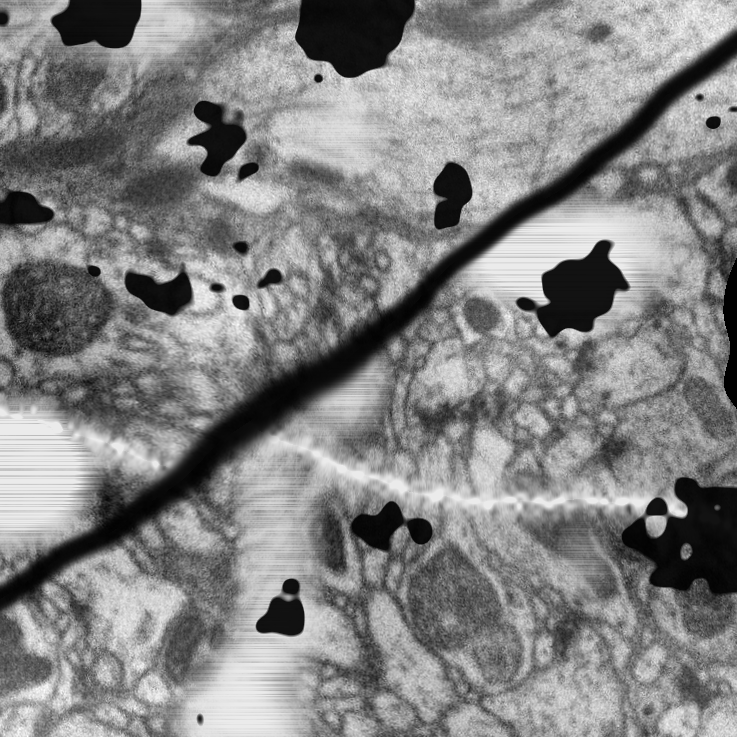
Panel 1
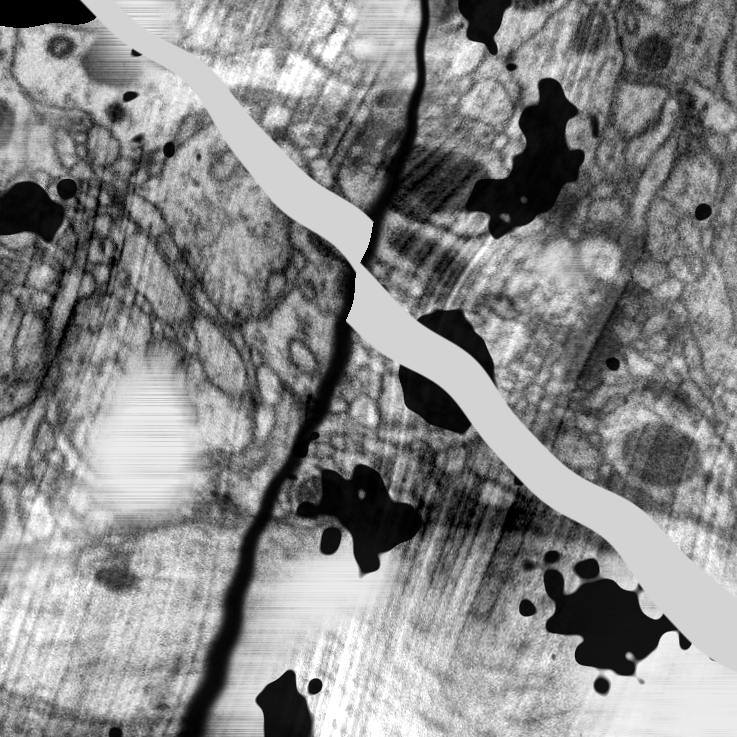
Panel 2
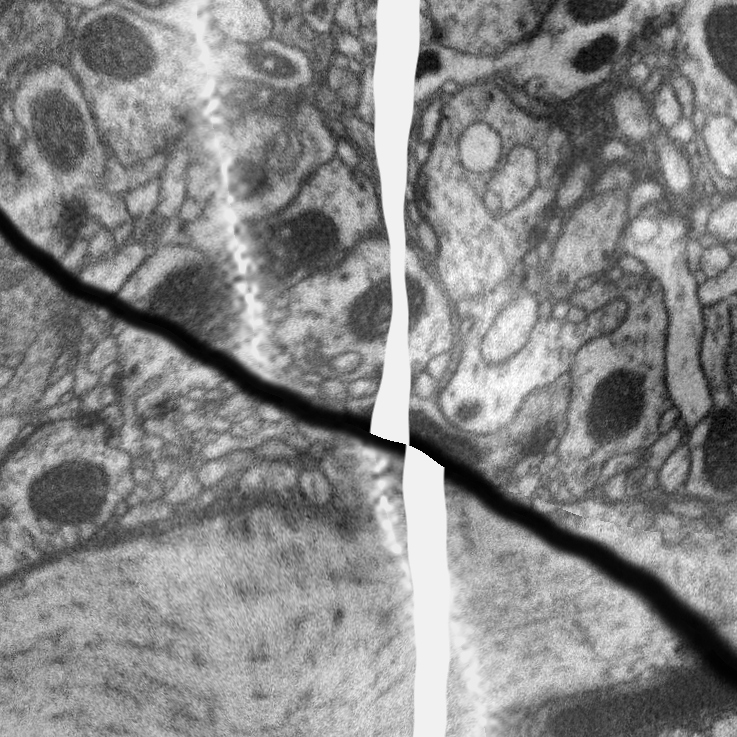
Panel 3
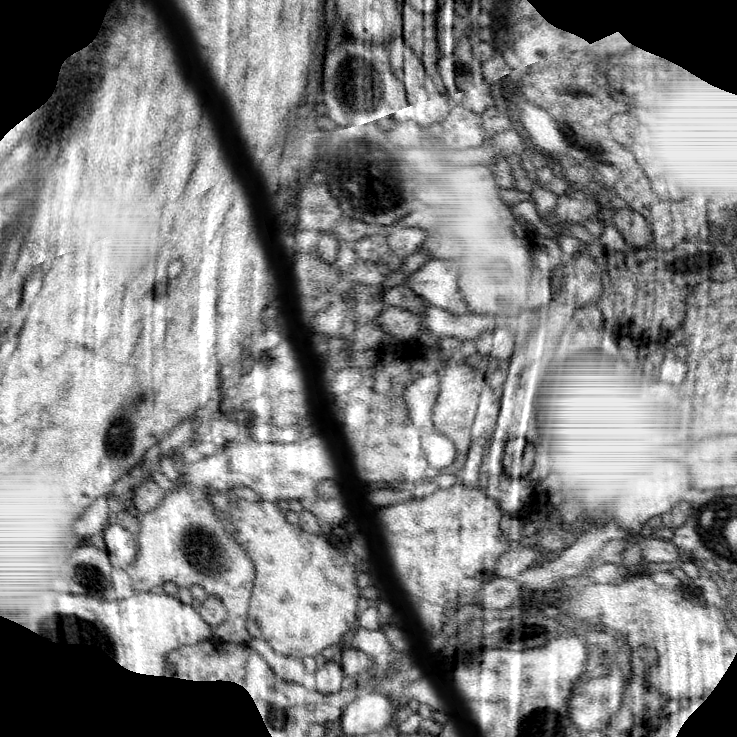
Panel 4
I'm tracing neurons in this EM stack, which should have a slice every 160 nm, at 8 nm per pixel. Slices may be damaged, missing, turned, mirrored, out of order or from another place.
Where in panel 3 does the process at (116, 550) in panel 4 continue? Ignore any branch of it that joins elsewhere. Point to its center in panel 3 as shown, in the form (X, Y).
(673, 472)

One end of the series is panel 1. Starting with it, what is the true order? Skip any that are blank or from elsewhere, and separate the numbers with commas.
1, 4, 2, 3

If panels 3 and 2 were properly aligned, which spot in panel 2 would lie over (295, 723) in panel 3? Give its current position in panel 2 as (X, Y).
(418, 689)

